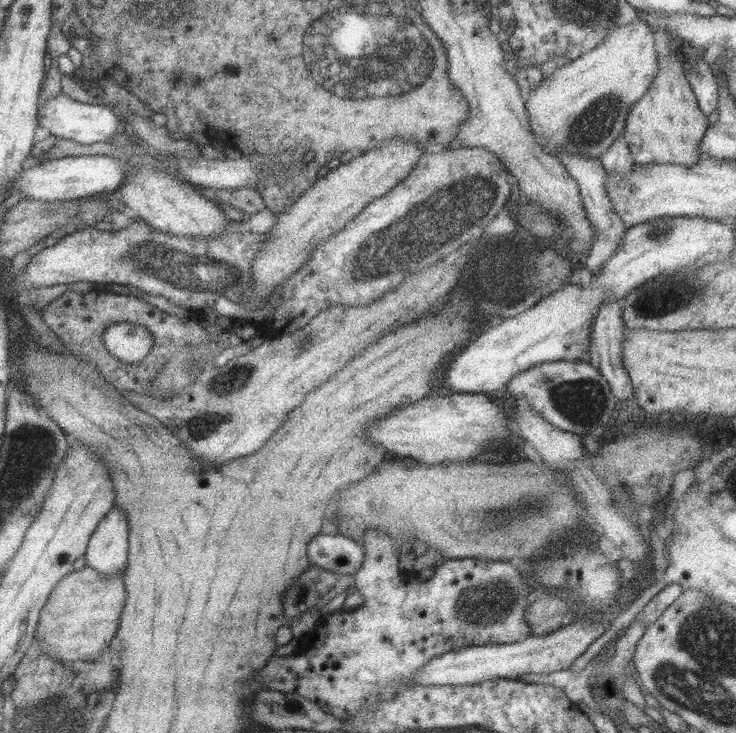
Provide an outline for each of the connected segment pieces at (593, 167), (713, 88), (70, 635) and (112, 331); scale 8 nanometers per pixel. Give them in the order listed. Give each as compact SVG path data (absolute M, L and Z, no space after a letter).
M559 151L556 157L561 161L561 164L564 164L569 176L578 184L583 208L585 209L585 213L587 213L589 224L591 224L593 231L595 231L593 242L591 242L591 249L584 255L586 257L586 260L584 260L586 263L585 268L590 273L595 273L597 269L602 268L604 262L617 249L617 245L621 243L621 239L625 235L626 228L623 226L621 219L615 215L615 209L611 207L611 201L609 201L609 197L605 193L606 172L599 159L571 155L571 153L565 153L565 151Z
M701 58L686 74L688 84L697 99L697 106L704 116L717 109L717 85L711 66Z
M84 566L80 571L71 571L59 579L48 602L43 604L39 612L33 632L33 640L39 641L45 655L57 657L67 667L99 656L99 652L113 643L121 608L127 597L123 574L124 569L121 569L105 577L95 569Z
M119 321L103 329L101 340L113 358L131 364L149 354L153 335L141 326Z

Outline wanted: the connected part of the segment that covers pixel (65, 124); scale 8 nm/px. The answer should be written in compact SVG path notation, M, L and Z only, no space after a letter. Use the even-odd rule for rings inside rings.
M61 91L47 97L47 102L37 111L39 113L39 127L47 129L49 134L59 139L75 140L79 144L93 144L93 142L111 140L115 134L119 134L124 126L121 118L110 106L77 102Z

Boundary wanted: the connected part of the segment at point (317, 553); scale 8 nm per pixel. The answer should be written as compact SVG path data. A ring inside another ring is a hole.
M339 533L334 536L315 535L307 545L310 564L331 570L339 577L355 574L363 563L363 555L365 554L362 545Z

